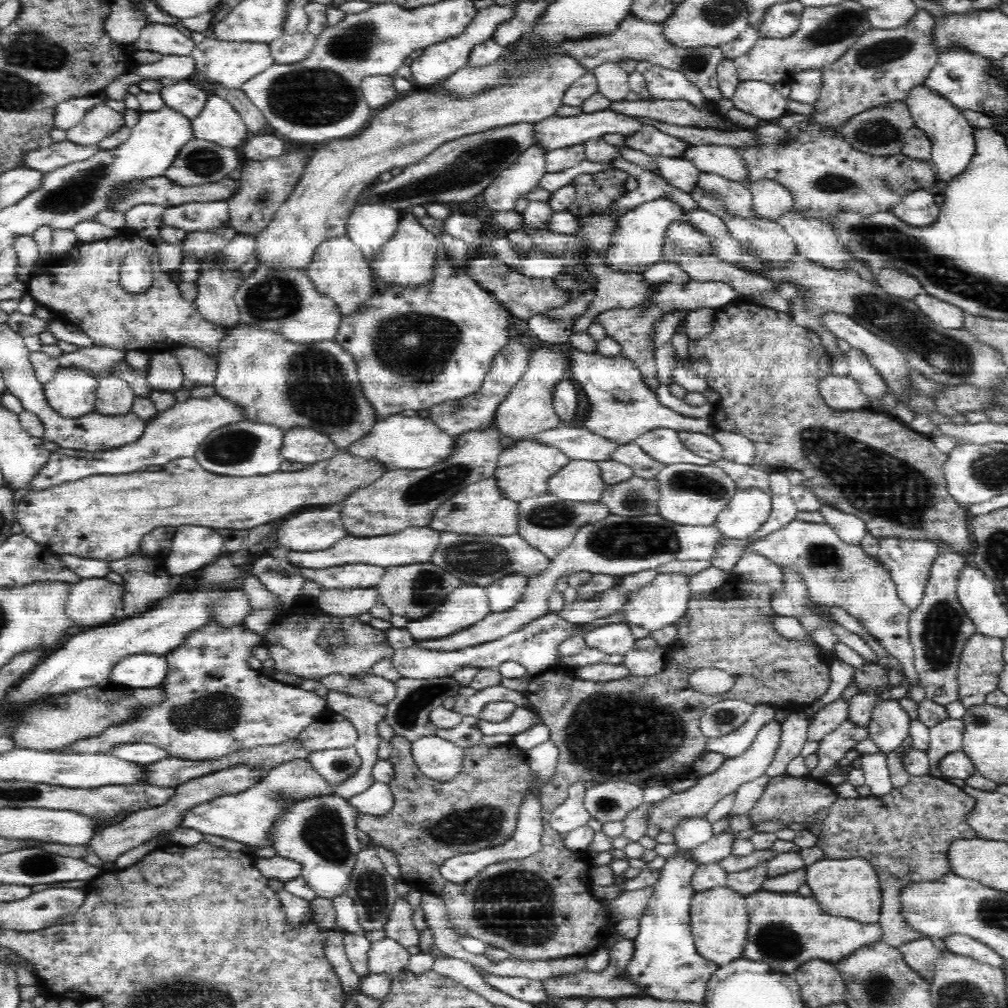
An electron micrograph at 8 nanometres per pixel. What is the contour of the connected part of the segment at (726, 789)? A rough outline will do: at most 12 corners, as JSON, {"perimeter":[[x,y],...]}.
{"perimeter":[[772,720],[750,748],[728,758],[695,787],[671,794],[652,824],[671,832],[683,818],[767,775],[781,743]]}

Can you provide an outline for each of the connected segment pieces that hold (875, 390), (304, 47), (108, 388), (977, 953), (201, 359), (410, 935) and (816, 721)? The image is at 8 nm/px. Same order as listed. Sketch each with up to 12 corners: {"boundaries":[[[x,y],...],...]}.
{"boundaries":[[[865,352],[847,353],[850,376],[871,399],[887,391]],[[307,30],[270,43],[275,62],[295,63],[315,49]],[[112,375],[99,378],[95,412],[130,412],[134,391]],[[952,935],[945,950],[982,964],[1001,967],[1005,958],[970,938]],[[192,346],[171,351],[183,379],[212,385],[217,360]],[[396,897],[385,936],[406,947],[418,945],[413,910],[406,897]],[[842,697],[822,707],[807,732],[820,742],[847,721]]]}

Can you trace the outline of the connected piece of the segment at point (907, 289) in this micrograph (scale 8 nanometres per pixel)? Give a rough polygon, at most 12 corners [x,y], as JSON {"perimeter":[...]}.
{"perimeter":[[882,266],[876,282],[886,293],[915,298],[922,283],[901,268]]}

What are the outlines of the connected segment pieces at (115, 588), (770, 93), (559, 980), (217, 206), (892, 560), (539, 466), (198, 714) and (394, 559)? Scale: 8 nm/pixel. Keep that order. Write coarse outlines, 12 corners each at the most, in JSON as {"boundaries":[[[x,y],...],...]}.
{"boundaries":[[[83,579],[68,616],[86,626],[114,618],[124,585]],[[760,80],[741,81],[733,100],[762,122],[790,112],[789,100]],[[618,938],[600,972],[587,968],[543,980],[554,997],[636,997],[626,975],[632,939]],[[227,200],[167,207],[163,224],[185,231],[229,220]],[[879,539],[876,559],[908,608],[920,606],[938,542]],[[536,436],[505,438],[493,477],[518,503],[570,458]],[[204,624],[166,655],[158,702],[60,748],[152,743],[214,758],[299,736],[328,701],[262,684],[265,633]],[[412,527],[352,536],[319,551],[288,549],[292,565],[428,563],[440,531]]]}

